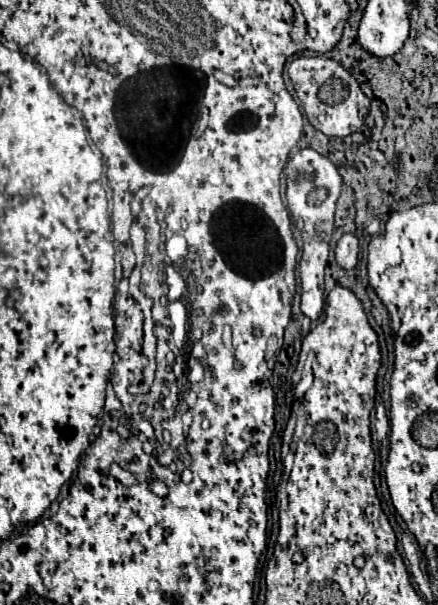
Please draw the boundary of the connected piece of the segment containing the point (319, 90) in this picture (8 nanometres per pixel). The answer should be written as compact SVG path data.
M300 56L292 60L292 64L288 66L288 74L306 110L306 116L316 130L324 132L326 136L344 138L362 126L364 118L360 114L360 108L362 104L368 104L368 100L360 90L360 84L356 82L356 78L336 60L330 60L326 56L312 56L312 58Z

